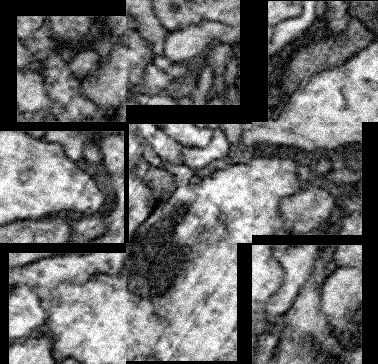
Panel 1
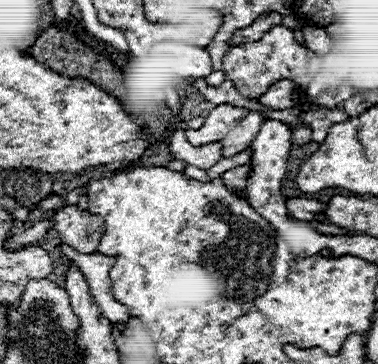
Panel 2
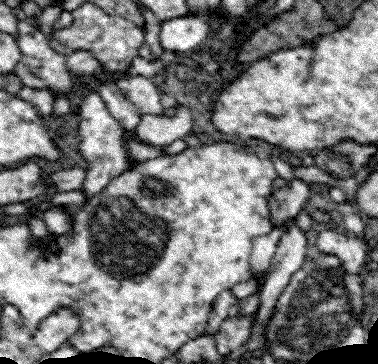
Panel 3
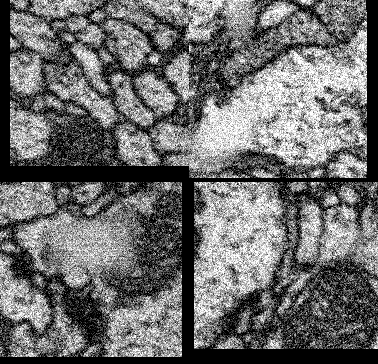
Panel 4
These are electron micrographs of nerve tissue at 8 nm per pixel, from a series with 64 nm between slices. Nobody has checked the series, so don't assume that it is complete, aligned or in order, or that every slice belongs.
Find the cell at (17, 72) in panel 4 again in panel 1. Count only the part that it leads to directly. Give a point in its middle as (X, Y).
(27, 88)

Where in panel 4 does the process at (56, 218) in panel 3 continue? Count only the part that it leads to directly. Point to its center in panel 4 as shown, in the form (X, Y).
(69, 272)

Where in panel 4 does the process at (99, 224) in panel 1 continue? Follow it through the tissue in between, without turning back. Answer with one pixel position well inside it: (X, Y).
(83, 194)

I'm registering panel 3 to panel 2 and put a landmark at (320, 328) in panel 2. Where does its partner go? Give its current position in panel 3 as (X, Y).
(42, 303)

